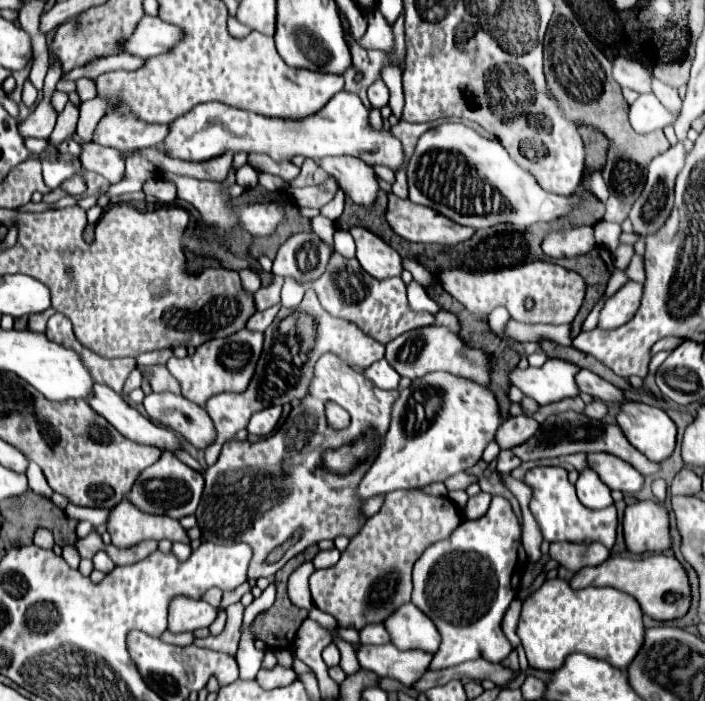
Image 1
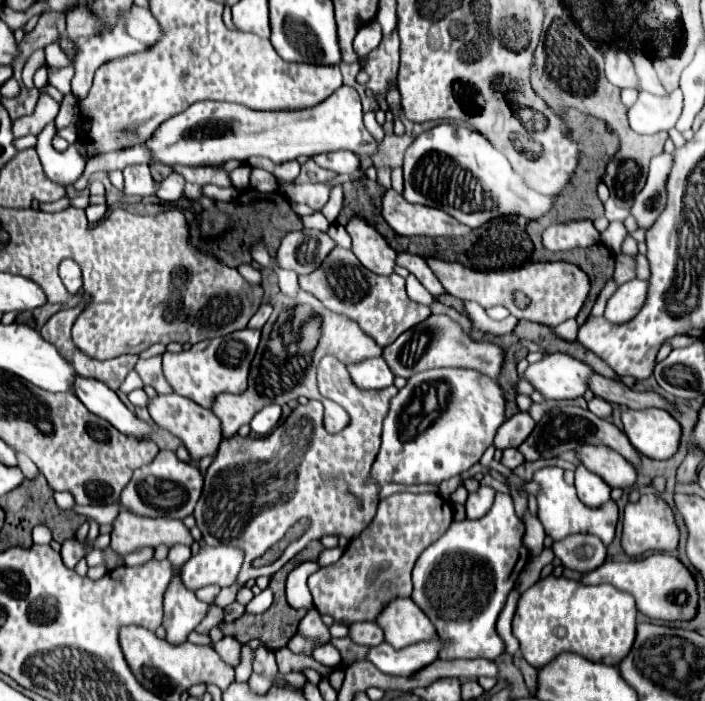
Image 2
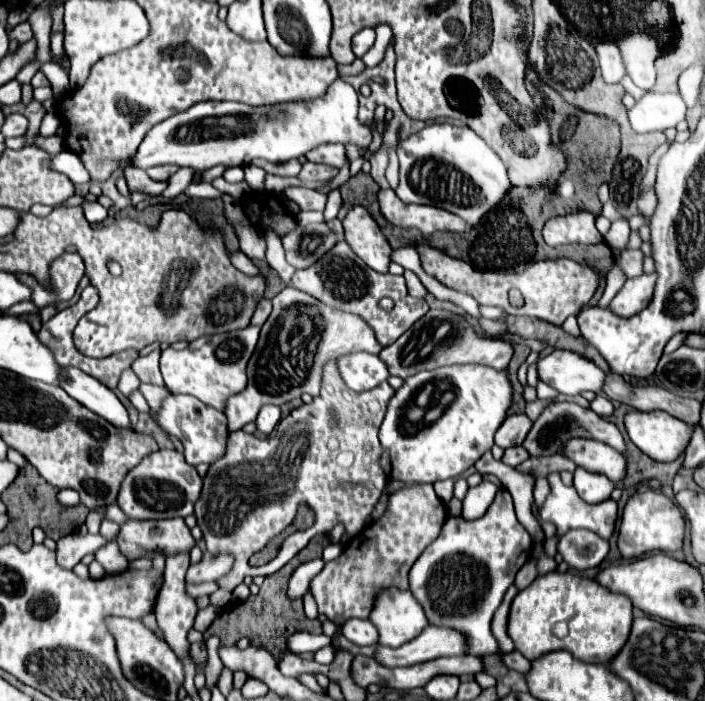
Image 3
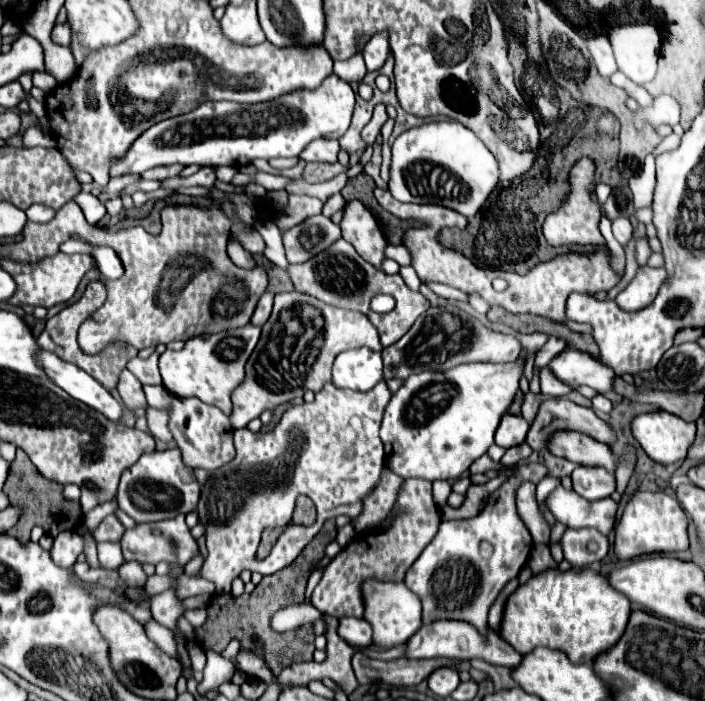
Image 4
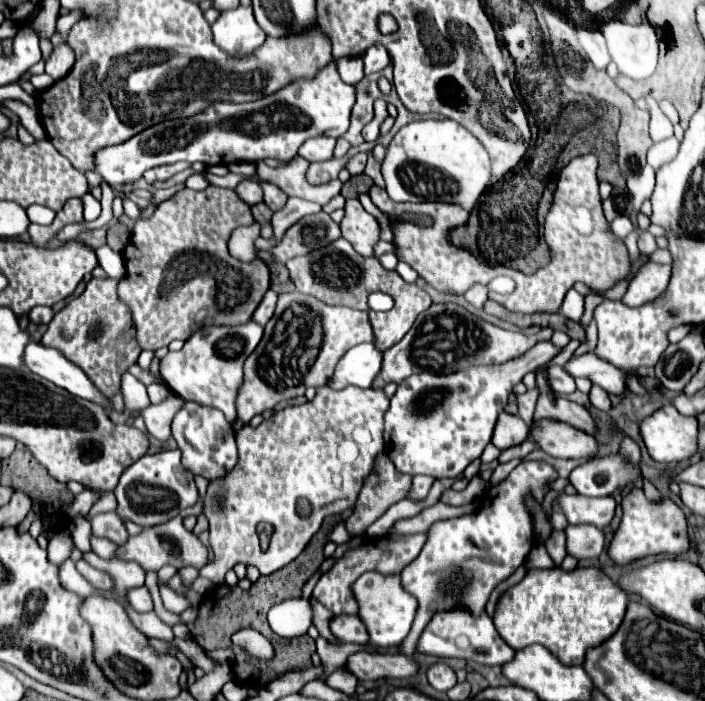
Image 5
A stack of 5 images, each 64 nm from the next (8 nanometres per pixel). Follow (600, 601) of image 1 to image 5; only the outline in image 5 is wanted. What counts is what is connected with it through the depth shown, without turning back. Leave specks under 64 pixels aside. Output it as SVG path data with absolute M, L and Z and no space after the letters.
M550 568L550 570L528 570L522 582L508 588L496 604L494 610L494 626L498 634L514 648L526 648L530 644L542 644L556 656L562 664L568 666L580 666L584 664L584 654L588 648L598 646L606 638L610 638L618 626L622 624L624 612L628 606L628 594L614 584L600 568L576 568L572 572L564 572L562 568Z

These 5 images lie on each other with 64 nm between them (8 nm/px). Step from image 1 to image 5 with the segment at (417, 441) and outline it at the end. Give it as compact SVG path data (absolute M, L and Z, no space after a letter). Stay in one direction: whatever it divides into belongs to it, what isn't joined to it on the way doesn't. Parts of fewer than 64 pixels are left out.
M538 342L522 356L500 364L500 366L474 366L456 370L452 374L432 374L432 372L420 372L406 378L396 394L390 398L390 408L386 412L386 426L384 426L384 448L394 462L394 466L400 472L406 474L428 474L434 478L458 478L464 468L480 458L484 446L490 442L498 412L504 410L508 402L508 394L512 392L512 386L524 378L528 372L536 372L542 364L548 364L554 356L558 356L562 348L556 348L552 342Z

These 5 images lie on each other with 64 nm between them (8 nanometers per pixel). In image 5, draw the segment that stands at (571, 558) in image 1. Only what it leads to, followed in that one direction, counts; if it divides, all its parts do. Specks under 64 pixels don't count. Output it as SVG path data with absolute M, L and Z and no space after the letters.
M576 524L566 528L568 536L568 554L576 556L578 560L586 558L598 558L604 550L604 534L598 528L592 528L590 524Z

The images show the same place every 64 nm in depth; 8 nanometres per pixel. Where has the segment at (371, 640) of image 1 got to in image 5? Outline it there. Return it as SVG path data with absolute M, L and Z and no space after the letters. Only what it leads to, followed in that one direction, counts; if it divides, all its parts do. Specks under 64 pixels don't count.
M334 616L330 630L338 642L368 644L366 626L358 616Z

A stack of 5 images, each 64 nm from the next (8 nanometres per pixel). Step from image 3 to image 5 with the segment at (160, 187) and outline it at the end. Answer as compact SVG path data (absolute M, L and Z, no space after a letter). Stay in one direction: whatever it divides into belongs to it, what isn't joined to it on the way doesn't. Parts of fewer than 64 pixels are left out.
M197 173L197 174L191 175L187 179L187 181L185 181L185 186L192 190L202 191L209 186L209 183L202 174Z

